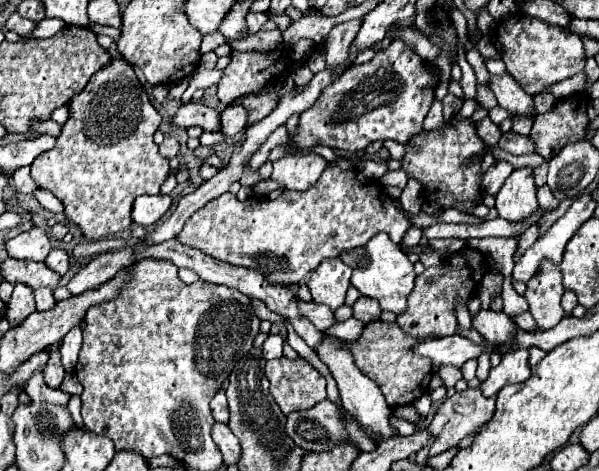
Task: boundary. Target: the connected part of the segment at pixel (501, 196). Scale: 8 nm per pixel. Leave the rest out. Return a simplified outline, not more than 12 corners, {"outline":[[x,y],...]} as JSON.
{"outline":[[518,168],[496,194],[498,216],[538,212],[532,168]]}

